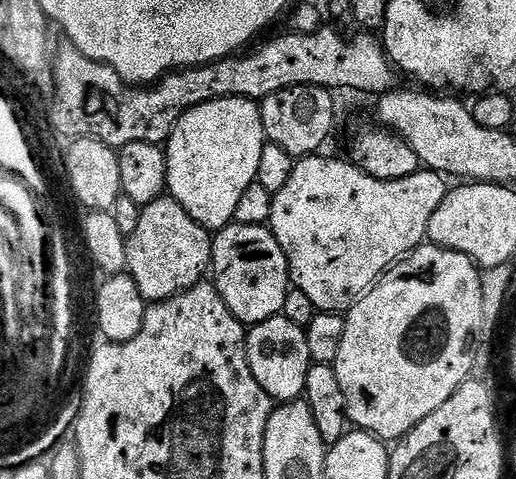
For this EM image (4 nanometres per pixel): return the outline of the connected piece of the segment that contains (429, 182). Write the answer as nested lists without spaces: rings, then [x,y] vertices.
[[[309,156],[297,161],[294,172],[290,172],[290,180],[286,180],[286,185],[281,188],[277,194],[272,195],[272,211],[270,212],[270,220],[267,225],[270,227],[272,235],[278,240],[278,244],[282,244],[282,252],[286,252],[286,260],[288,261],[288,276],[291,285],[302,291],[309,298],[310,304],[314,304],[314,308],[318,312],[325,314],[338,314],[347,312],[352,309],[353,304],[359,298],[364,297],[373,286],[379,282],[387,270],[391,270],[397,262],[408,257],[413,250],[419,246],[425,245],[428,237],[428,225],[430,224],[430,216],[434,216],[438,204],[442,204],[444,197],[448,195],[450,186],[445,175],[437,174],[427,168],[421,168],[415,174],[399,178],[398,180],[378,180],[374,176],[370,176],[366,172],[362,172],[350,160],[344,162],[340,158],[320,158],[324,156]]]

